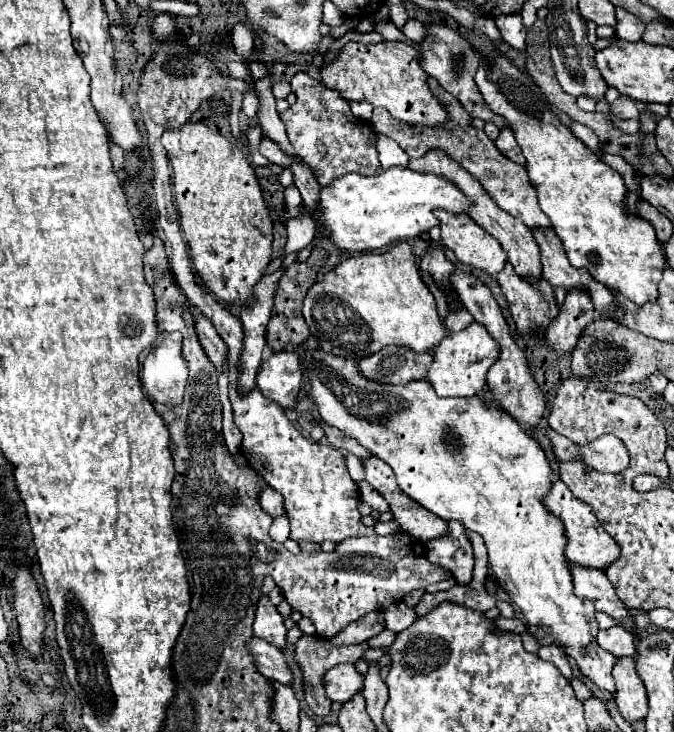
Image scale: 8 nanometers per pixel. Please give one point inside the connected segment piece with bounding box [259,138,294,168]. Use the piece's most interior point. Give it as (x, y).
(269, 149)

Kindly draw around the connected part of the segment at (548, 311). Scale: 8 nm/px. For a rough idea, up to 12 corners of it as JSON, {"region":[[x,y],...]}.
{"region":[[509,263],[497,275],[517,335],[541,341],[559,313],[547,281],[529,285]]}

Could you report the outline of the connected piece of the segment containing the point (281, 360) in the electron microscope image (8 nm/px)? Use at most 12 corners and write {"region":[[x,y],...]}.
{"region":[[281,351],[257,373],[261,393],[295,409],[303,367],[297,353]]}

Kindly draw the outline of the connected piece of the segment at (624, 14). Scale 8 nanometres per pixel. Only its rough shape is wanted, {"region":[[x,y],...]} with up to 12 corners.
{"region":[[617,9],[615,33],[625,41],[639,41],[645,23],[633,13]]}

